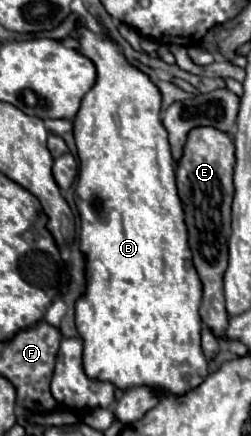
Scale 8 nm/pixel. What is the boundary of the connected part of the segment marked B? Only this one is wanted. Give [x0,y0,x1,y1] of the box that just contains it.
[73,21,209,395]

